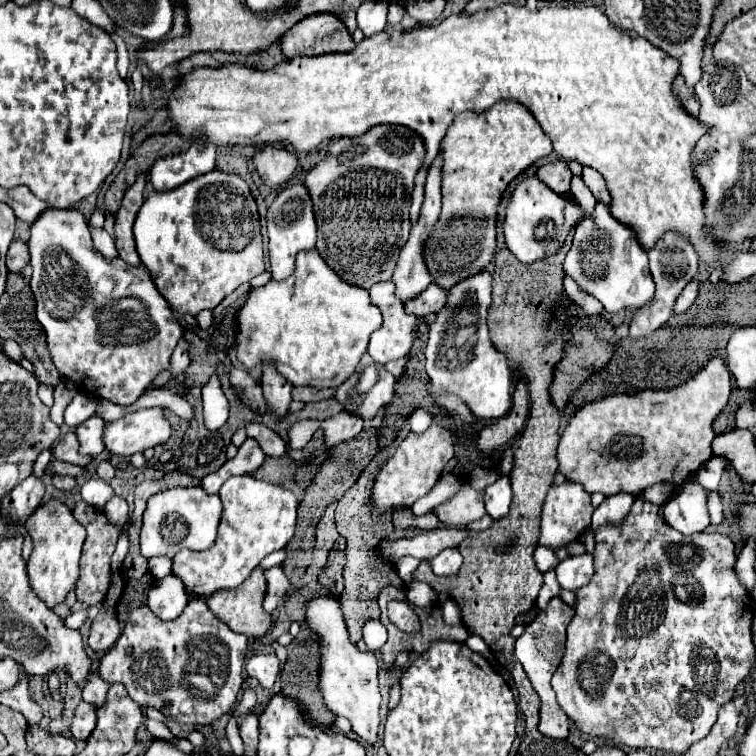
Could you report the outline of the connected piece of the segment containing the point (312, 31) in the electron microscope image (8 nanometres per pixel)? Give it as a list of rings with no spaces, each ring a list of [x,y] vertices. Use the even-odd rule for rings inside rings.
[[[315,13],[299,21],[281,37],[279,41],[283,55],[323,55],[323,53],[341,53],[355,47],[349,29],[333,13]]]

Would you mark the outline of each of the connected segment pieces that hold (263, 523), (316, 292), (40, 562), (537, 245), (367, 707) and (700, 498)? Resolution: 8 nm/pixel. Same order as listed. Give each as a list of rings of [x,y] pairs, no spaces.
[[[241,475],[227,479],[219,497],[223,501],[223,515],[215,545],[203,553],[185,549],[173,557],[173,573],[177,573],[187,591],[195,595],[211,595],[217,589],[239,587],[263,557],[283,549],[295,535],[297,499],[291,491]]]
[[[315,249],[303,251],[297,255],[295,273],[289,279],[271,279],[267,285],[251,289],[237,311],[237,361],[245,369],[269,363],[291,385],[339,387],[355,373],[369,337],[381,327],[381,321],[381,311],[371,303],[369,291],[337,277]]]
[[[51,499],[39,505],[33,511],[33,517],[25,521],[27,533],[33,539],[33,553],[27,563],[29,583],[39,599],[47,603],[47,607],[55,607],[67,595],[67,591],[77,583],[79,577],[79,555],[81,545],[85,541],[85,529],[73,517],[73,511],[59,499]]]
[[[535,175],[525,177],[517,183],[515,191],[507,199],[505,219],[503,219],[503,235],[511,253],[521,263],[533,263],[555,253],[569,235],[569,229],[583,219],[583,211],[575,205],[567,205],[567,201],[551,191],[543,181]]]
[[[317,595],[303,603],[305,623],[311,633],[319,637],[319,693],[323,703],[335,715],[351,721],[351,729],[367,743],[375,743],[379,731],[379,687],[377,687],[377,659],[369,651],[361,651],[349,641],[341,603],[331,595]]]
[[[683,485],[677,493],[663,505],[665,521],[679,529],[683,535],[693,535],[709,527],[707,495],[699,485]]]

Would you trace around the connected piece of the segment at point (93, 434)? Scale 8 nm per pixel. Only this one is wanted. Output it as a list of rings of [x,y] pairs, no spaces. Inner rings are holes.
[[[99,415],[89,417],[85,423],[81,423],[75,429],[79,441],[81,441],[81,453],[89,453],[89,455],[99,455],[105,449],[103,437],[105,437],[105,421]]]

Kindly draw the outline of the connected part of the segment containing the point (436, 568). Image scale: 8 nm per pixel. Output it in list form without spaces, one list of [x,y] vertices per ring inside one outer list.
[[[443,549],[437,557],[427,559],[427,563],[435,575],[453,575],[459,571],[463,557],[461,557],[459,549]]]

